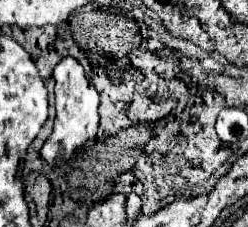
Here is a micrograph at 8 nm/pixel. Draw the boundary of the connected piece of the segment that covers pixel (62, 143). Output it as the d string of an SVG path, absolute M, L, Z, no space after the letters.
M65 57L55 65L55 125L53 133L41 149L41 159L47 165L59 165L73 157L89 139L95 139L99 127L99 93L87 77L87 71L73 57Z

